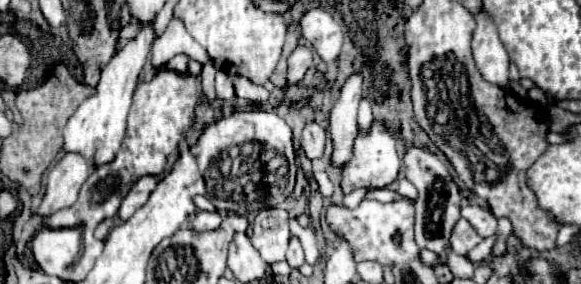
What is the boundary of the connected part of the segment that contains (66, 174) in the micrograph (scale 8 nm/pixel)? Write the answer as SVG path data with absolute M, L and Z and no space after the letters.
M67 152L57 166L49 172L47 190L39 206L39 216L51 216L53 212L73 206L83 182L89 178L91 168L85 156Z

